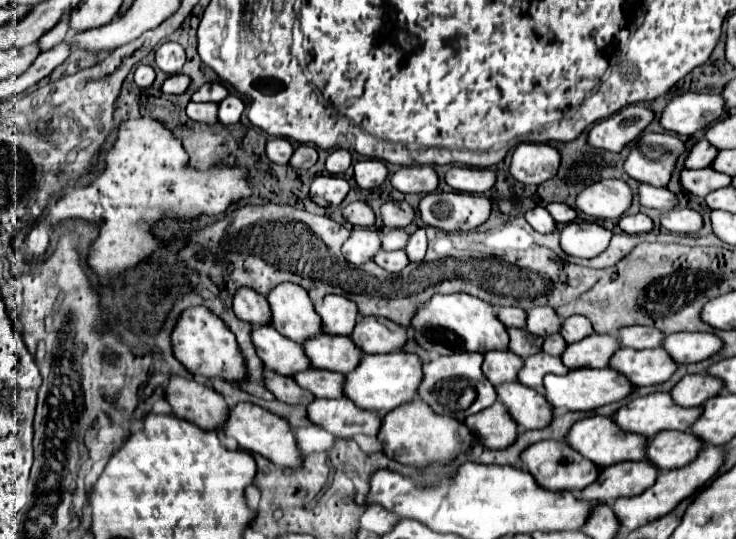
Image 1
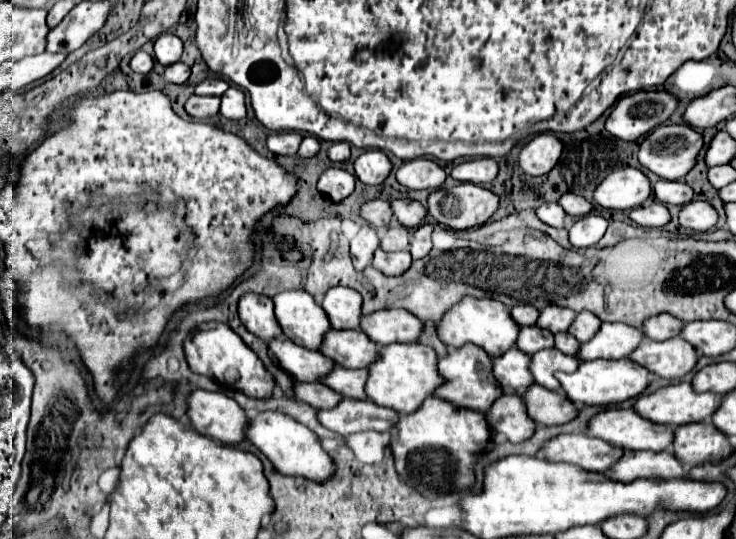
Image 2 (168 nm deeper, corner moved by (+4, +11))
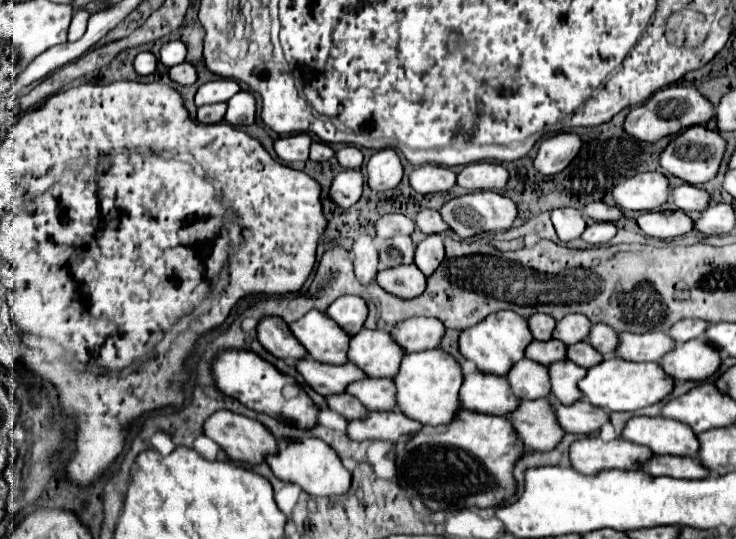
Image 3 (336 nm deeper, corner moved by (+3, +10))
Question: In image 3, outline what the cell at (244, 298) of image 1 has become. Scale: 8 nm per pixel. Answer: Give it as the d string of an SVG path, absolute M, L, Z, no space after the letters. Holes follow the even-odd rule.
M264 318L258 326L258 340L276 358L300 360L306 358L304 346L294 338L282 318Z

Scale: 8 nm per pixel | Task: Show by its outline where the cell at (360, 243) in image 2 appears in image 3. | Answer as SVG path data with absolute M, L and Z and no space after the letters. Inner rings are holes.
M360 236L354 242L354 254L356 254L356 262L354 262L354 272L356 278L362 284L370 284L376 274L378 274L378 250L376 244L370 236Z

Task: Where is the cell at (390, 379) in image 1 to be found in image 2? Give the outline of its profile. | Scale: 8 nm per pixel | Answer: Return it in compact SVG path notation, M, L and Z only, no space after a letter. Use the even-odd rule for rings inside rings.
M391 343L381 347L377 353L377 359L369 365L369 377L365 385L367 399L375 401L377 405L395 409L397 413L411 413L423 403L423 399L433 395L435 387L443 383L443 379L439 379L439 371L435 369L437 355L427 345Z

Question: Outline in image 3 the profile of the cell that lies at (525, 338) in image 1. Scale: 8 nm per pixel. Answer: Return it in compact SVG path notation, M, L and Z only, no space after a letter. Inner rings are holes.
M548 340L548 342L532 342L526 350L526 358L542 364L542 366L550 366L552 362L560 362L566 360L566 346L560 340Z

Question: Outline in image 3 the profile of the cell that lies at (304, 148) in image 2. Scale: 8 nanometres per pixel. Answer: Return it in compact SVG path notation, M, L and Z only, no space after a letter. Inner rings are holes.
M314 142L310 148L310 160L314 162L326 162L334 156L334 150L324 142Z

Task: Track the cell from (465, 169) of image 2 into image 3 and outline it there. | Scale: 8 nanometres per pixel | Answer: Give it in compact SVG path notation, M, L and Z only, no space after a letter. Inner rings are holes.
M476 162L464 166L458 174L458 186L466 190L494 190L500 192L508 182L508 170L498 162Z

